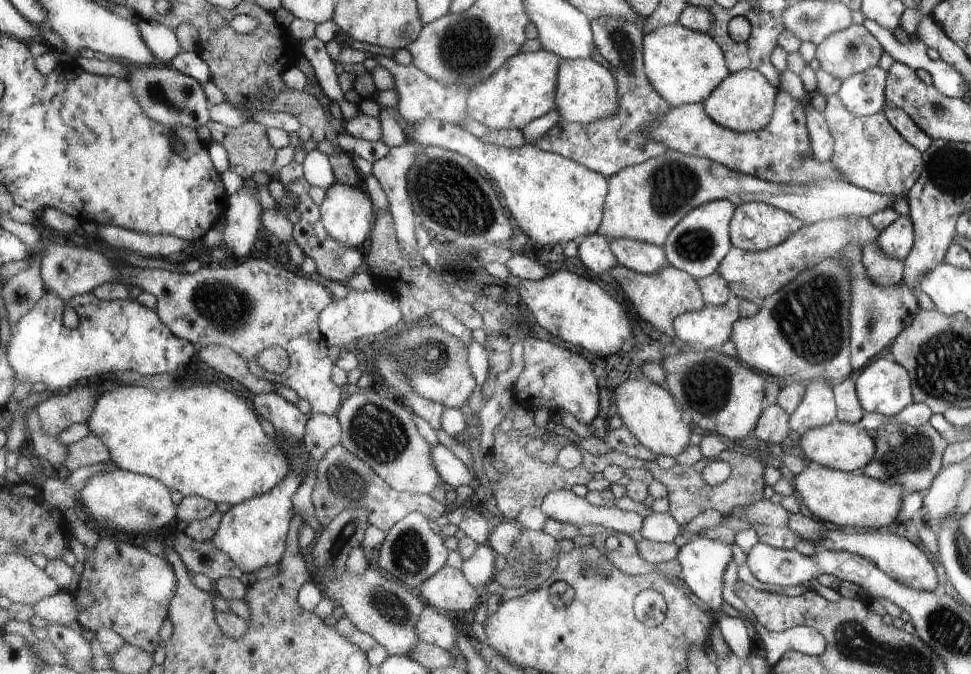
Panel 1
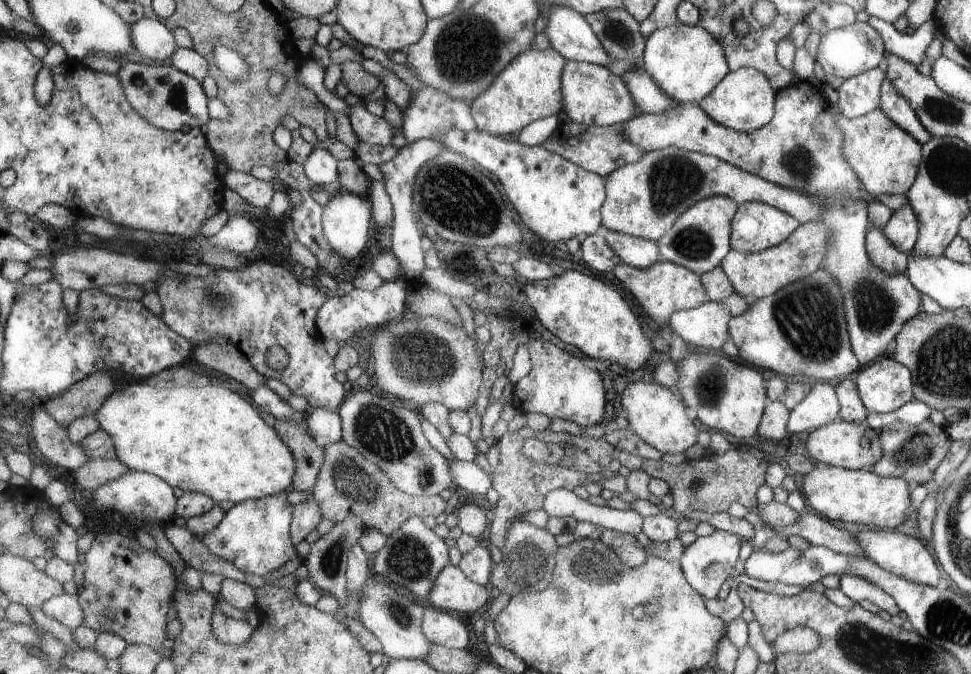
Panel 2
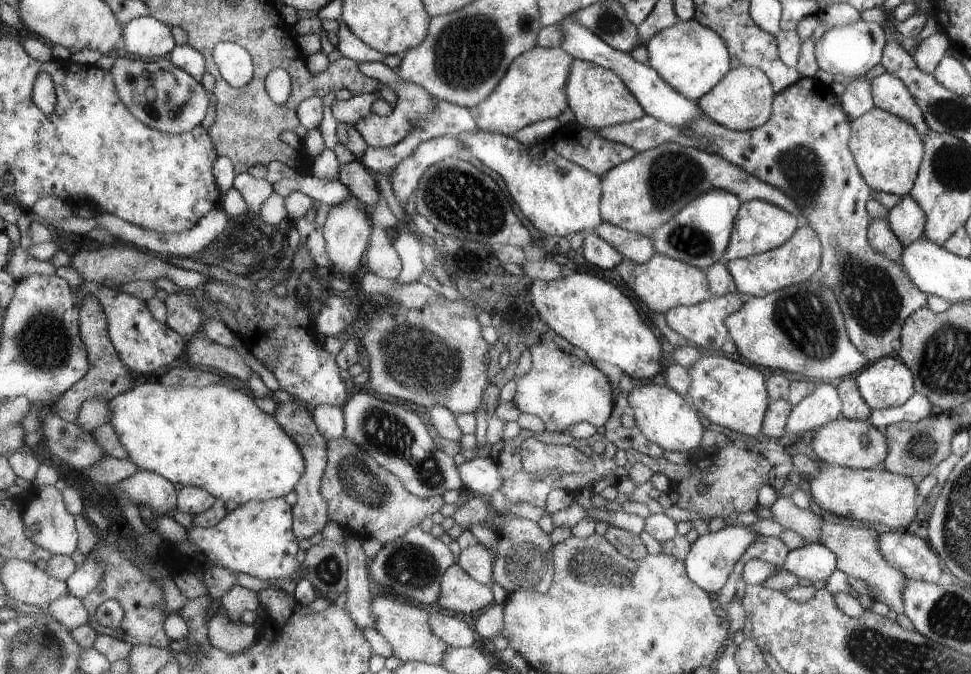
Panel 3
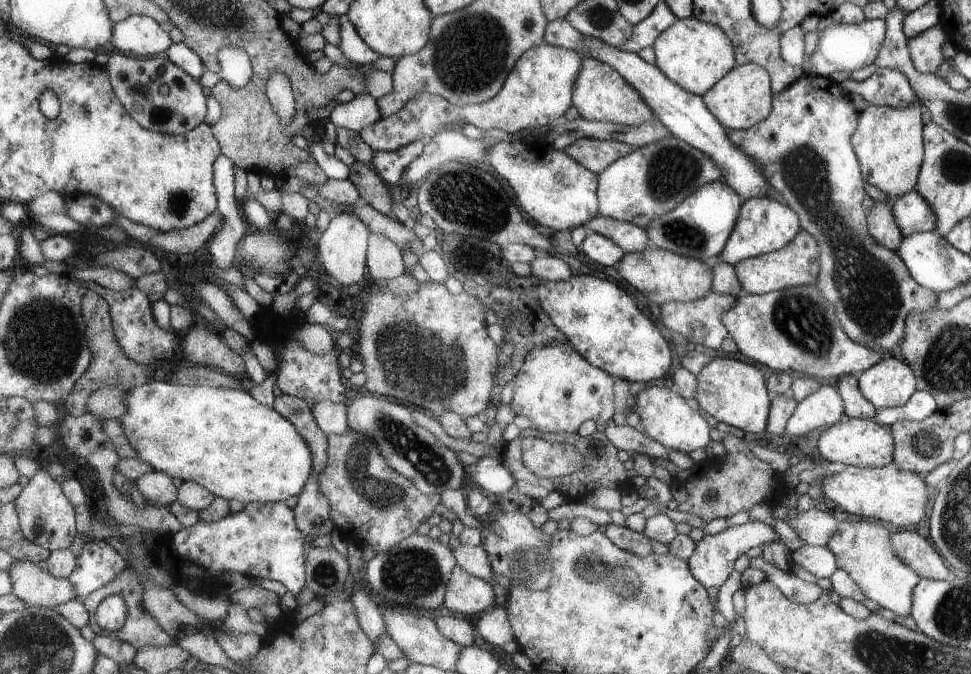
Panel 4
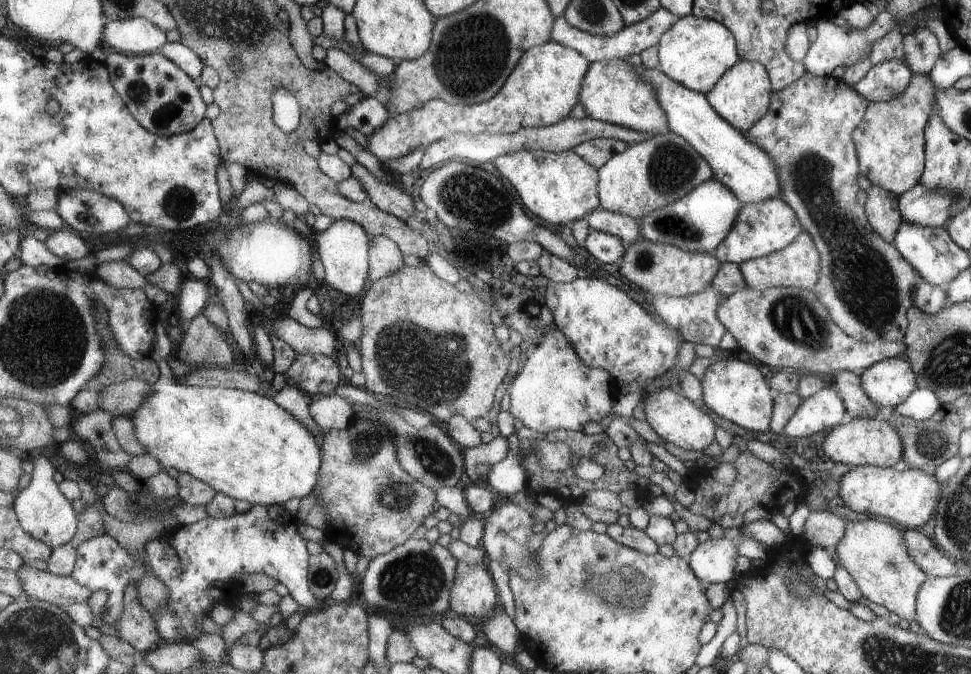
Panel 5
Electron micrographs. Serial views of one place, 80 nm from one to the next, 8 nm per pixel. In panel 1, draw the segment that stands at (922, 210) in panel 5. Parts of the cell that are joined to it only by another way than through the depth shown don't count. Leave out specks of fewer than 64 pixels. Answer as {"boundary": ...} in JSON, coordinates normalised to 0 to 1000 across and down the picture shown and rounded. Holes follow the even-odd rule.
{"boundary":[[[932,320],[926,322],[909,340],[902,358],[904,368],[913,381],[920,381],[929,387],[937,374],[941,362],[941,337],[937,326]]]}

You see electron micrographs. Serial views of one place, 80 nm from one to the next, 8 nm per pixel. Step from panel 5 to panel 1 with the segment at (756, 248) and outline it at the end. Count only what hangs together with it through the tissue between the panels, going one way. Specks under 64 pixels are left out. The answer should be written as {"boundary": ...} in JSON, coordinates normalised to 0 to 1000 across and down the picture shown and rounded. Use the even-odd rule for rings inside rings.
{"boundary":[[[778,298],[763,301],[756,307],[755,323],[752,326],[752,361],[755,366],[766,372],[785,372],[805,361],[827,332],[826,326],[818,322],[815,316],[808,315],[806,310]]]}

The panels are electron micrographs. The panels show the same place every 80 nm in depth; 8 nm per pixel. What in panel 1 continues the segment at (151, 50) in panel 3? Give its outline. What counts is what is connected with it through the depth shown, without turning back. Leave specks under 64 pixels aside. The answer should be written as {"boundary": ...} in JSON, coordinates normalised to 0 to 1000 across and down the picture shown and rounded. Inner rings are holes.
{"boundary":[[[145,30],[142,37],[151,68],[156,71],[163,89],[175,92],[186,77],[186,65],[180,43],[162,31]]]}

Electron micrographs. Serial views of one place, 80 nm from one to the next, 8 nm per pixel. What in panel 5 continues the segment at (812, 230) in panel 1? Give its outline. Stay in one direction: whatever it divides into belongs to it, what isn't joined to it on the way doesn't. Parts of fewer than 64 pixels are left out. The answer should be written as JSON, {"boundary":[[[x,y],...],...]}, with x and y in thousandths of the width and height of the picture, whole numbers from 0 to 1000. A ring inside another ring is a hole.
{"boundary":[[[825,343],[809,366],[793,374],[785,381],[768,386],[760,396],[769,424],[782,432],[794,426],[817,426],[833,429],[842,418],[842,369],[839,368],[834,346]]]}

